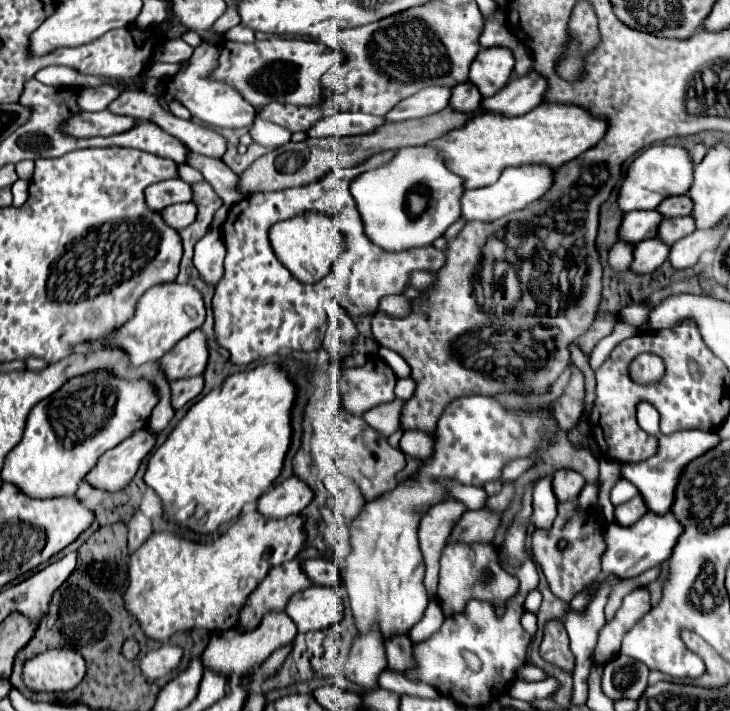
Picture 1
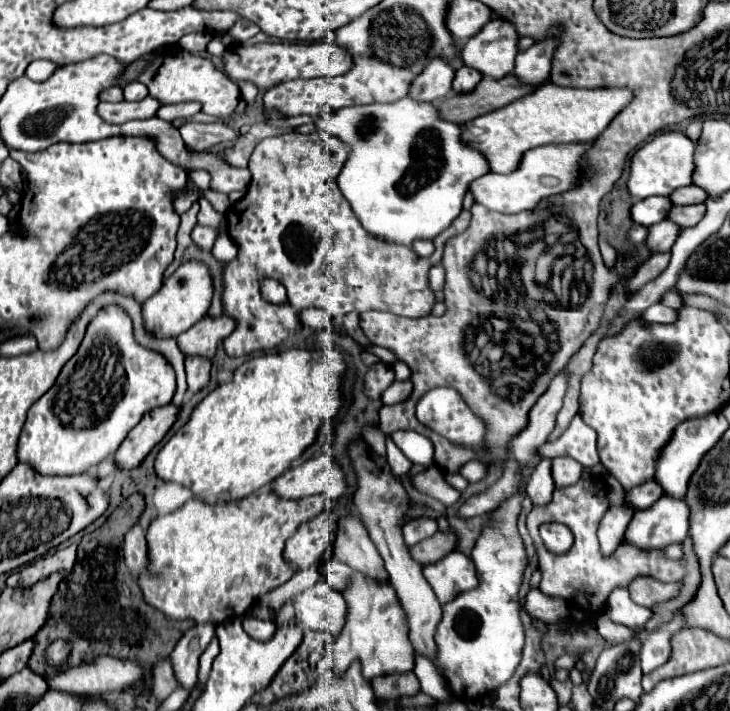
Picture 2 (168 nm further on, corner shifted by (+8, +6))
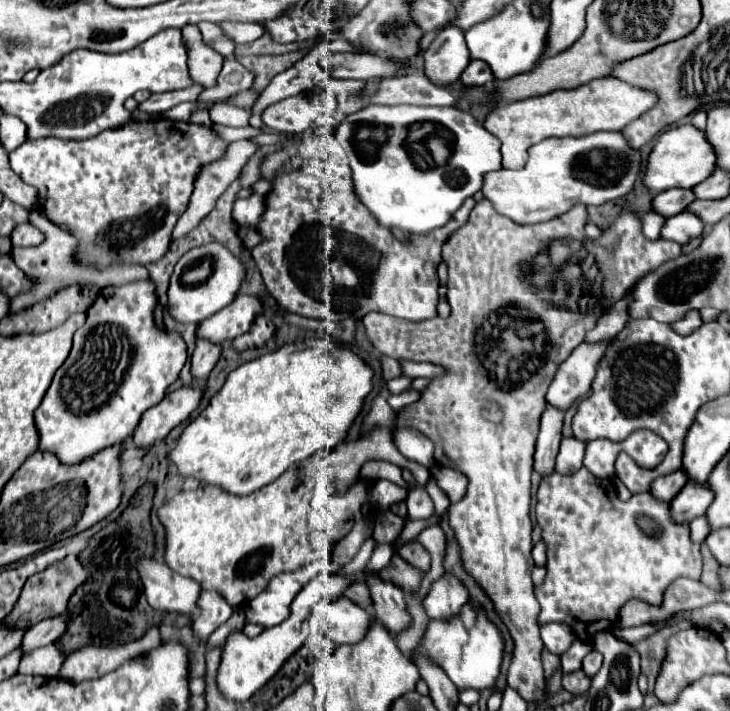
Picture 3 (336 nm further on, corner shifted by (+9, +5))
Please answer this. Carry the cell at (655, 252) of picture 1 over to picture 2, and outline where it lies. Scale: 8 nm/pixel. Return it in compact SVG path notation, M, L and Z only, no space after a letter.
M663 220L657 222L655 226L649 226L649 234L645 240L645 246L655 254L655 252L669 252L675 238L677 238L679 226L673 226L673 222Z

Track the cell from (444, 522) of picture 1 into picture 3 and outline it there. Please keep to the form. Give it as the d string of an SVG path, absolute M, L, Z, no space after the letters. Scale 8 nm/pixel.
M412 541L412 543L402 545L400 551L398 551L398 555L402 559L406 559L406 563L410 563L412 567L416 567L418 571L428 573L428 569L430 569L430 553L420 543Z

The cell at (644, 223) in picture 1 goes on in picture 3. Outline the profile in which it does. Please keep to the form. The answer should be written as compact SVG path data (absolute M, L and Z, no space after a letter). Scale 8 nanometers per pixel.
M668 189L668 191L662 191L654 197L654 203L652 203L652 209L658 211L660 215L664 217L672 217L676 213L682 213L692 201L696 199L694 191L686 191L686 189Z

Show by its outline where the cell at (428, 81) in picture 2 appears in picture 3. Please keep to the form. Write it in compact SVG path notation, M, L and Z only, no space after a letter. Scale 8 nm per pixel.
M444 27L424 53L424 61L428 79L438 79L438 83L454 83L454 79L460 79L470 63L464 31L458 27Z

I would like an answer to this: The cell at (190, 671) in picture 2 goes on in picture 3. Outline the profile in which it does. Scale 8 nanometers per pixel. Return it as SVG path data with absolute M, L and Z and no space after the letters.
M204 591L200 599L200 617L192 623L194 633L200 639L208 639L214 629L218 629L232 615L232 607L218 591Z

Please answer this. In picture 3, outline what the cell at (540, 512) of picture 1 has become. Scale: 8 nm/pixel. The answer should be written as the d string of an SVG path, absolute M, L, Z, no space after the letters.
M546 403L534 453L534 471L538 471L540 475L546 475L546 471L554 471L554 459L558 455L558 445L562 441L562 423L564 411L558 411L550 403Z

